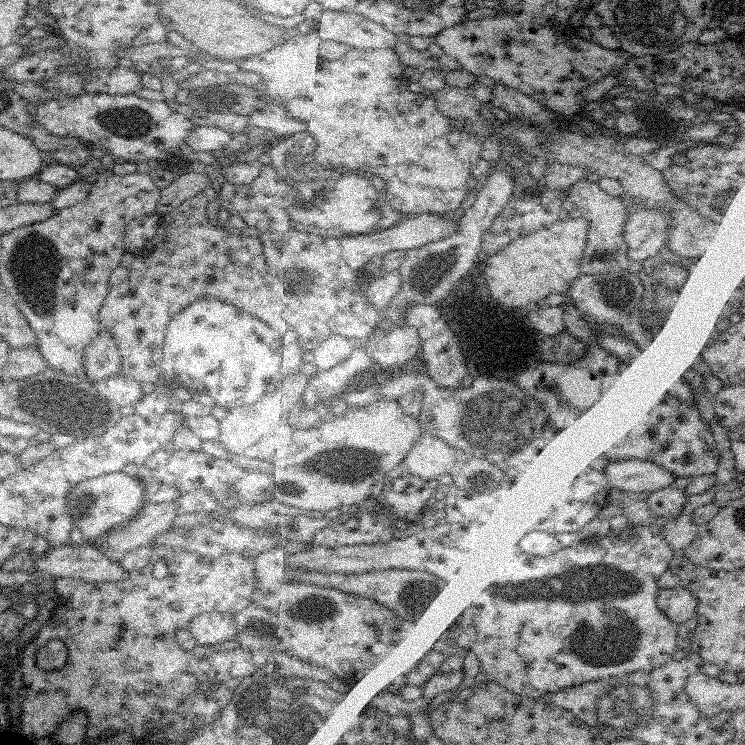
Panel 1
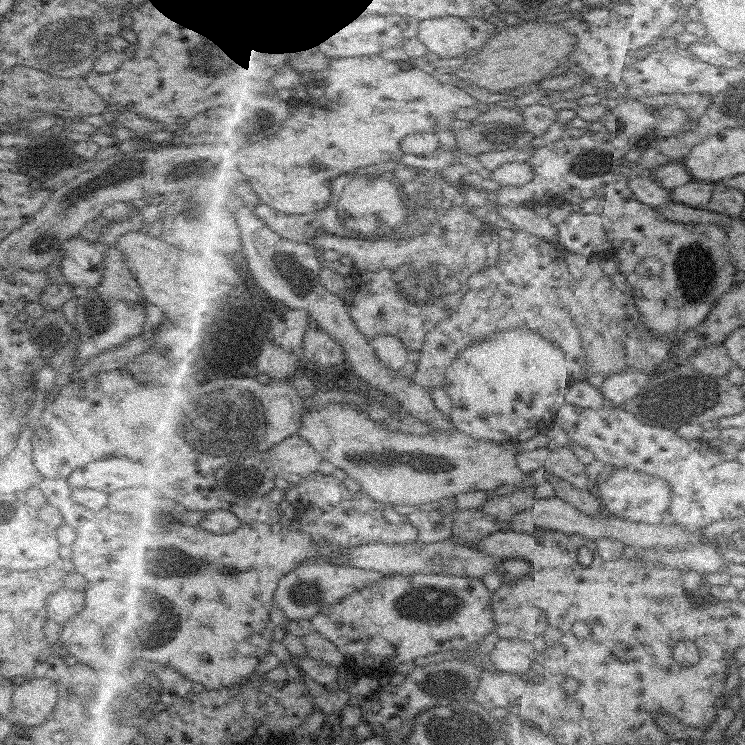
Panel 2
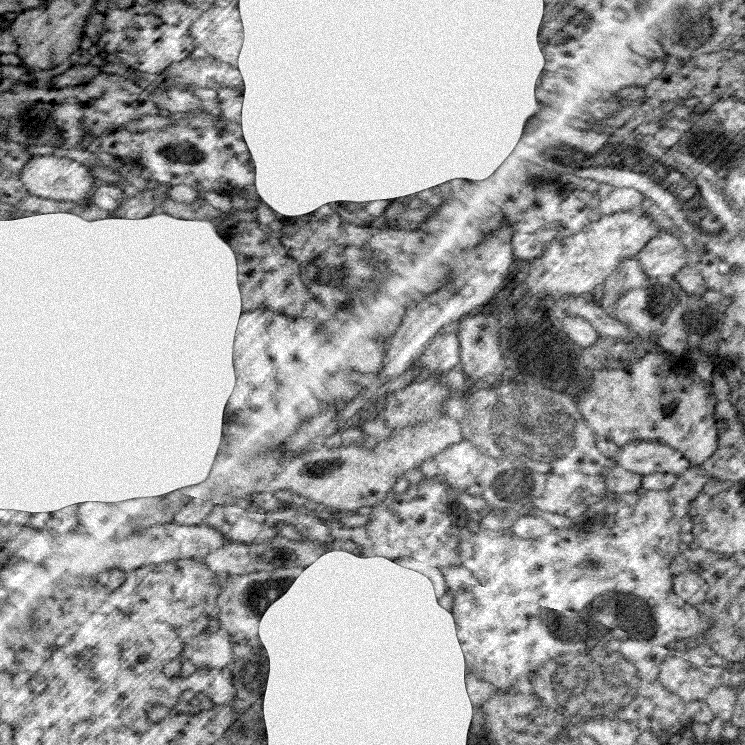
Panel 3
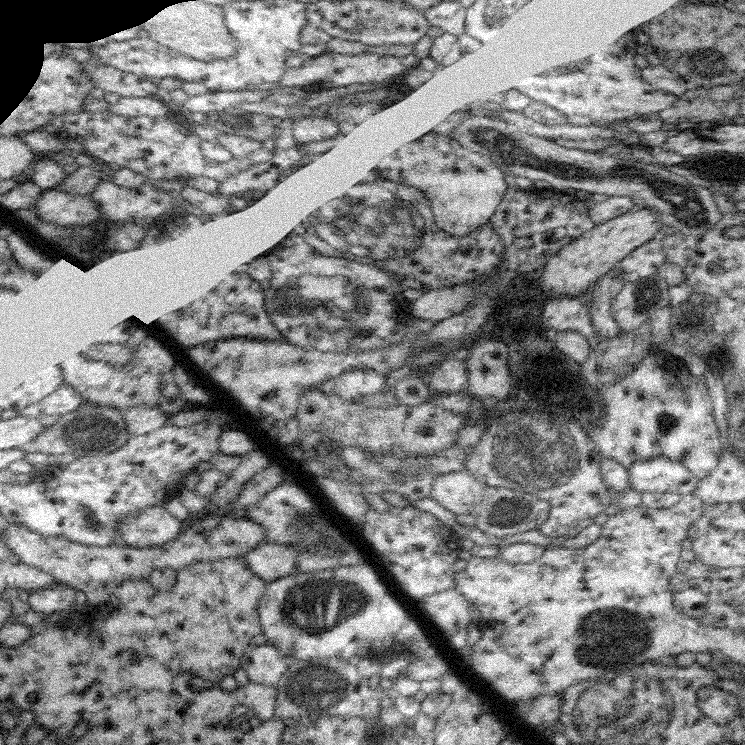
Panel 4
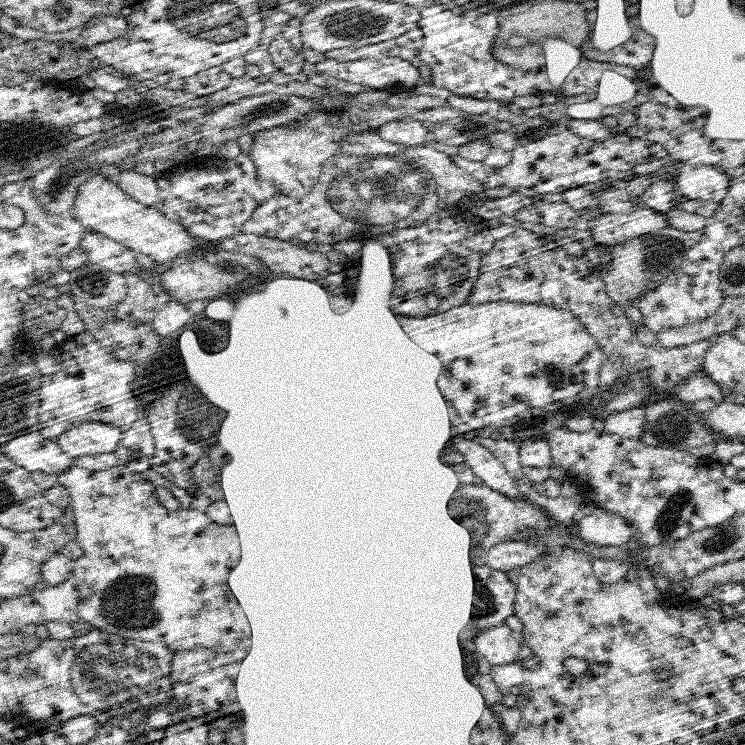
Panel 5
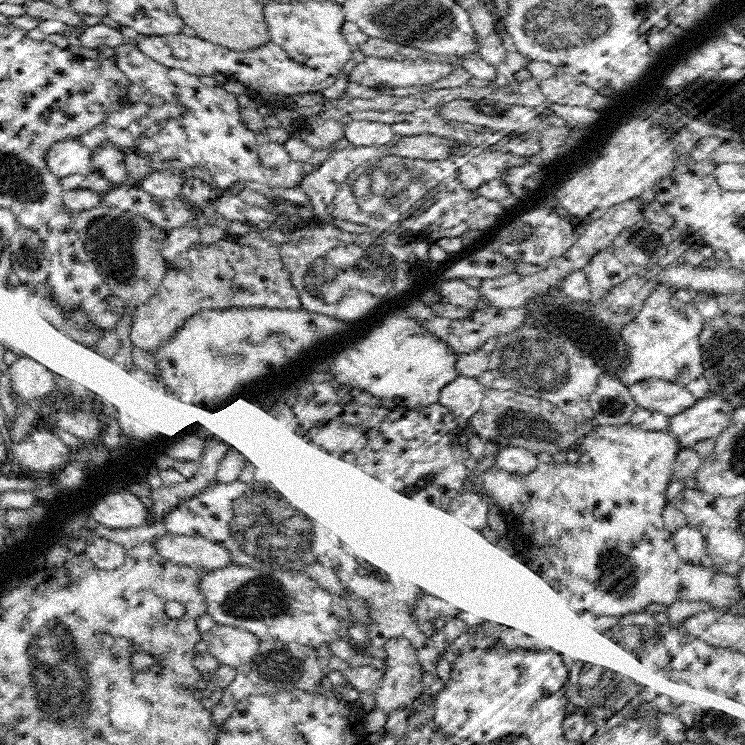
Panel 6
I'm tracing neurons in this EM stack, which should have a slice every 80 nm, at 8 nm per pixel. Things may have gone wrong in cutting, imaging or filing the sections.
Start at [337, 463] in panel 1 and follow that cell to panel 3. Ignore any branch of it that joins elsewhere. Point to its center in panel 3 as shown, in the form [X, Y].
[343, 478]

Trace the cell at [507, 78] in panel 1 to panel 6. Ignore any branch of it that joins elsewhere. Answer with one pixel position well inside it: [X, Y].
[588, 27]

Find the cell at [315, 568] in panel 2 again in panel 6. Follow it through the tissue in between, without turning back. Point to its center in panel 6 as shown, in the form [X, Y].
[468, 510]

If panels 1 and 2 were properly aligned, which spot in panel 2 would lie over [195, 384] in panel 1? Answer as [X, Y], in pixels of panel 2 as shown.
[538, 418]

